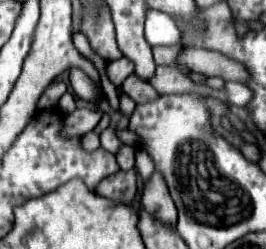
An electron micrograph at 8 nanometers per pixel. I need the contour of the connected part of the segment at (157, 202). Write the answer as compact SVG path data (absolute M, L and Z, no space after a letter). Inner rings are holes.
M150 177L146 181L140 203L156 219L170 223L170 225L176 225L176 207L174 207L170 193L168 193L168 185L166 185L164 177Z

